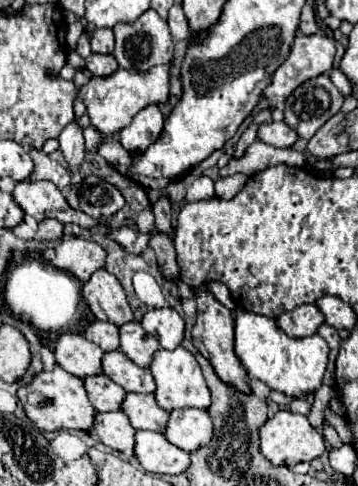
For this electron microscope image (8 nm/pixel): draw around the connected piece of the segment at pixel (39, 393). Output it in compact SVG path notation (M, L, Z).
M61 367L55 371L39 373L31 385L19 387L17 393L27 417L41 429L41 431L61 431L61 429L83 429L91 431L95 425L95 407L91 405L85 385L79 377L67 375Z

